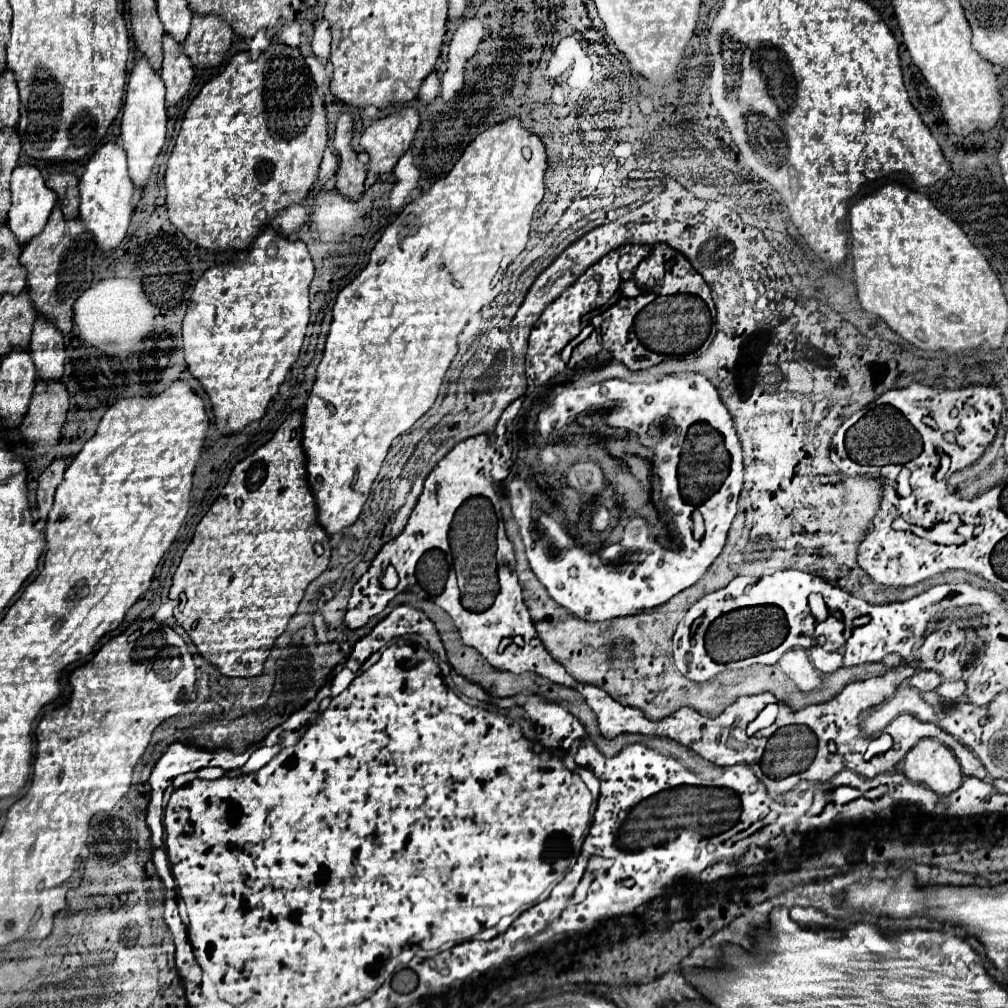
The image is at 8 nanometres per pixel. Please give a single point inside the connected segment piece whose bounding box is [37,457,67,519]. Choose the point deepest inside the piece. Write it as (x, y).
(50, 478)

